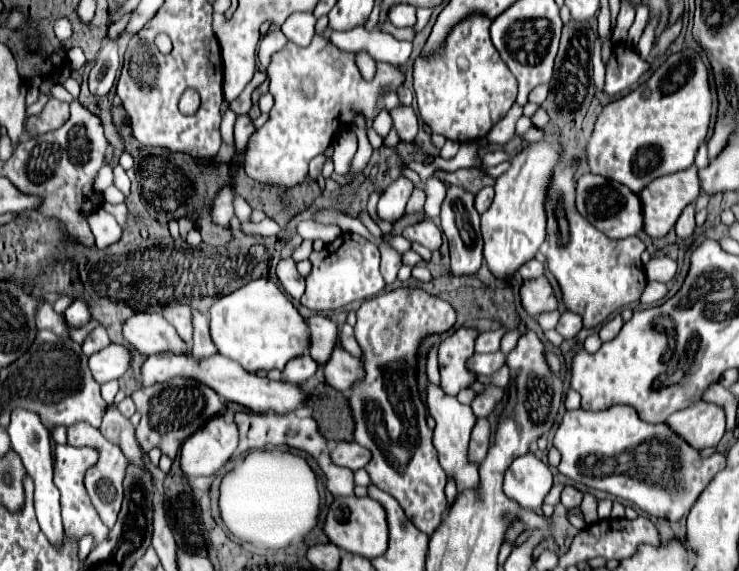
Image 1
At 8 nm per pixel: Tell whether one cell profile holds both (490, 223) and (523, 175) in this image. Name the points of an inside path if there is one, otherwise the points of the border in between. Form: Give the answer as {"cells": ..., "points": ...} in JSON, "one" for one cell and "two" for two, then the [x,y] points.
{"cells":"one","points":[[495,222],[513,198]]}

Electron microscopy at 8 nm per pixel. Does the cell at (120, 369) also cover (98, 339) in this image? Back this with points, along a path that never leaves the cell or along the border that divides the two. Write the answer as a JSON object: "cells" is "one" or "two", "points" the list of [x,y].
{"cells":"two","points":[[88,356],[94,355],[95,353],[99,353],[99,351],[105,349],[106,346],[112,345],[112,343]]}

